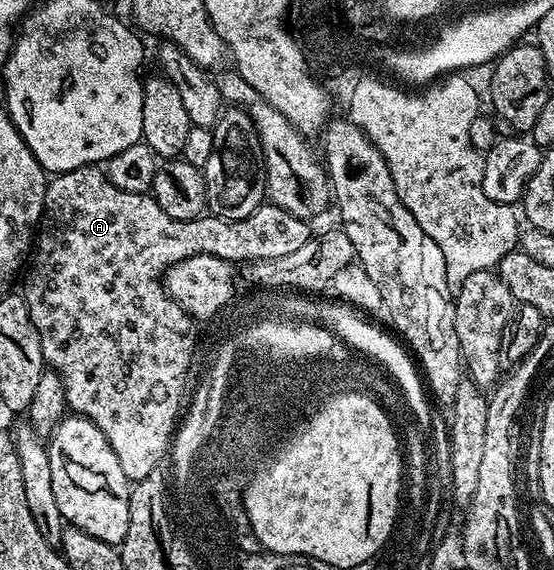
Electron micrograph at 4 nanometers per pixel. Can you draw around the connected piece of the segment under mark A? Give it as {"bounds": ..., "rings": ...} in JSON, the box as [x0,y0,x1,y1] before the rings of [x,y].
{"bounds":[23,165,311,481],"rings":[[[90,165],[88,167],[80,167],[79,169],[71,169],[70,171],[63,171],[54,174],[52,178],[48,180],[47,186],[45,188],[45,208],[41,210],[41,221],[39,226],[35,231],[35,238],[31,244],[31,254],[27,259],[27,266],[23,271],[23,279],[25,275],[25,288],[23,288],[23,294],[25,300],[27,301],[27,310],[31,312],[31,321],[35,321],[35,329],[39,333],[39,341],[43,345],[43,357],[47,364],[48,370],[59,373],[59,377],[63,381],[63,389],[65,390],[65,396],[67,397],[67,408],[72,414],[82,415],[84,419],[91,420],[92,423],[103,433],[103,437],[107,437],[107,441],[111,445],[111,449],[115,449],[115,457],[119,457],[119,465],[123,469],[123,473],[129,480],[136,481],[138,479],[143,479],[147,477],[147,473],[150,472],[150,468],[154,468],[158,464],[158,460],[161,456],[161,451],[164,451],[165,441],[169,435],[169,429],[172,427],[172,421],[174,415],[177,414],[178,404],[181,404],[181,399],[183,396],[184,387],[188,383],[188,358],[187,358],[187,341],[189,338],[187,334],[189,332],[189,323],[185,319],[184,310],[178,305],[174,299],[170,299],[163,282],[163,276],[166,271],[172,269],[179,261],[183,261],[189,257],[195,257],[196,255],[214,255],[220,259],[227,259],[230,261],[250,261],[255,259],[263,258],[275,258],[275,257],[287,257],[289,253],[295,252],[295,249],[299,249],[307,240],[311,238],[311,231],[309,231],[310,224],[304,219],[295,217],[291,213],[287,213],[281,207],[277,207],[276,204],[270,203],[268,201],[261,204],[260,207],[255,208],[253,212],[247,217],[242,219],[227,219],[224,217],[218,217],[216,219],[212,213],[206,213],[201,216],[200,219],[176,219],[175,217],[167,217],[167,213],[163,213],[163,209],[159,209],[159,205],[153,200],[152,194],[146,193],[140,195],[139,193],[127,193],[127,189],[119,189],[119,185],[113,185],[111,181],[105,176],[104,170],[100,166]]]}

